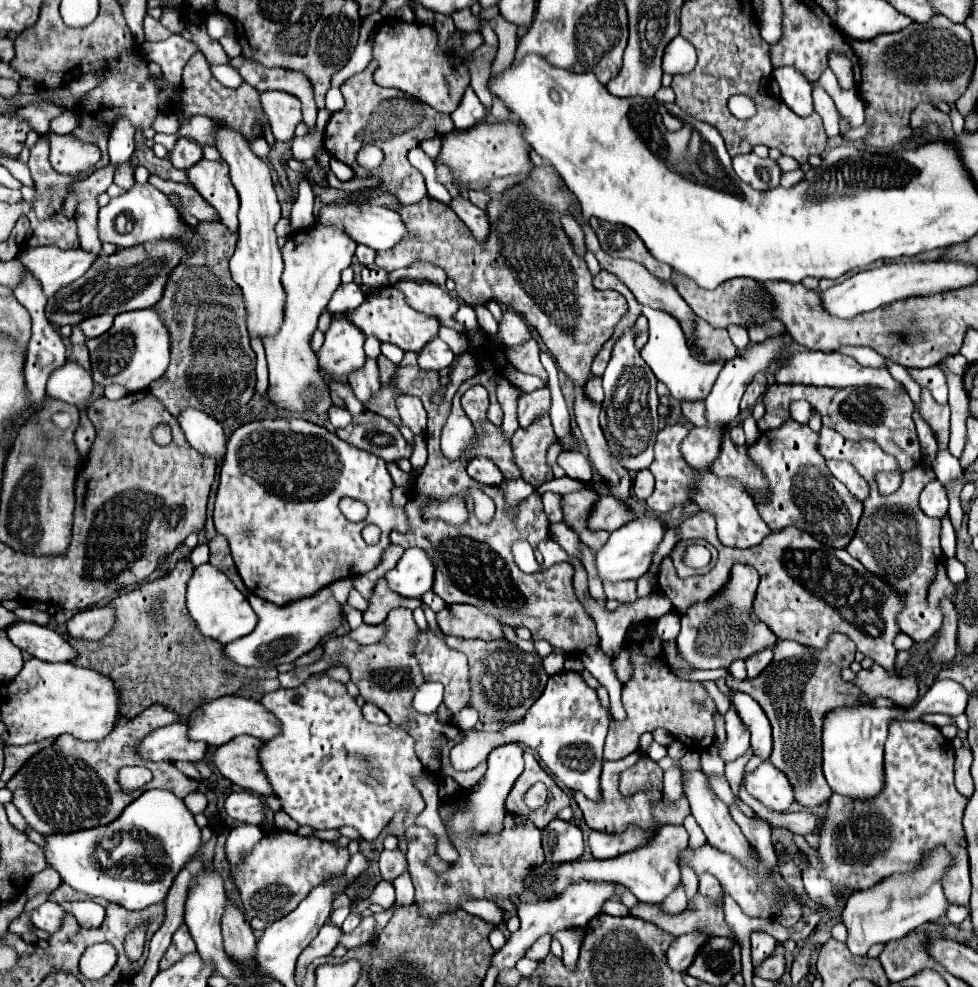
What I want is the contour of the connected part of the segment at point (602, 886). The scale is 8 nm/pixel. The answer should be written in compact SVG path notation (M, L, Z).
M577 880L575 884L569 884L561 894L549 900L535 900L535 902L519 902L517 906L517 916L521 920L521 928L511 934L507 944L495 952L491 964L497 966L499 970L503 968L513 968L517 960L525 956L529 946L543 934L555 934L559 930L571 928L571 926L585 926L593 916L597 916L603 908L603 904L617 894L617 884L615 882L591 882L591 880Z

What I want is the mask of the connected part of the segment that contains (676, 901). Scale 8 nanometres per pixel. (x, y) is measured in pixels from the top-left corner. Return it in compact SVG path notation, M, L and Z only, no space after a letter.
M679 884L679 888L661 904L661 910L665 914L671 914L671 916L677 916L681 914L683 910L687 908L687 898L685 898L685 892L683 892L683 886Z

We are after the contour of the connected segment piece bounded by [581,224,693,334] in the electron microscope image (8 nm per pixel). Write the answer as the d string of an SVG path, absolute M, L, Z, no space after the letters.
M581 224L581 228L583 228L583 232L585 232L587 250L591 250L591 252L597 256L597 262L599 262L601 270L615 274L615 276L633 292L633 296L637 298L639 304L651 306L651 308L659 308L659 310L665 310L665 312L677 316L677 320L679 320L679 324L683 326L685 334L689 334L689 332L693 330L693 312L691 312L691 308L687 306L687 302L679 296L679 292L675 290L675 286L673 286L671 282L659 282L659 280L655 280L655 276L653 276L647 268L643 268L641 264L637 264L637 262L633 262L633 260L613 260L609 254L605 254L605 252L601 250L599 240L597 240L595 232L591 230L591 226L589 226L589 224Z

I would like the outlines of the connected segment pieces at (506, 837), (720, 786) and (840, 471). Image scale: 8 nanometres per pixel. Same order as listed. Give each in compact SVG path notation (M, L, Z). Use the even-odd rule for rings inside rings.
M507 814L505 830L499 836L473 836L467 840L453 842L459 860L451 864L451 868L443 874L433 872L425 866L425 860L435 854L433 834L421 826L409 826L405 830L407 840L407 860L409 860L409 874L415 886L415 904L423 918L433 922L443 912L455 912L461 908L461 900L465 896L471 898L507 898L521 896L527 890L527 876L529 872L543 862L543 848L541 848L541 830L533 826L531 820L523 816Z
M707 776L707 780L709 780L711 792L713 792L717 798L722 799L728 806L735 803L745 816L753 818L753 810L751 810L747 804L743 804L739 798L733 798L733 792L731 792L729 782L725 780L725 776Z
M827 460L826 465L829 466L831 474L849 488L849 492L859 496L859 500L865 500L869 496L869 484L857 474L853 464L846 461Z

